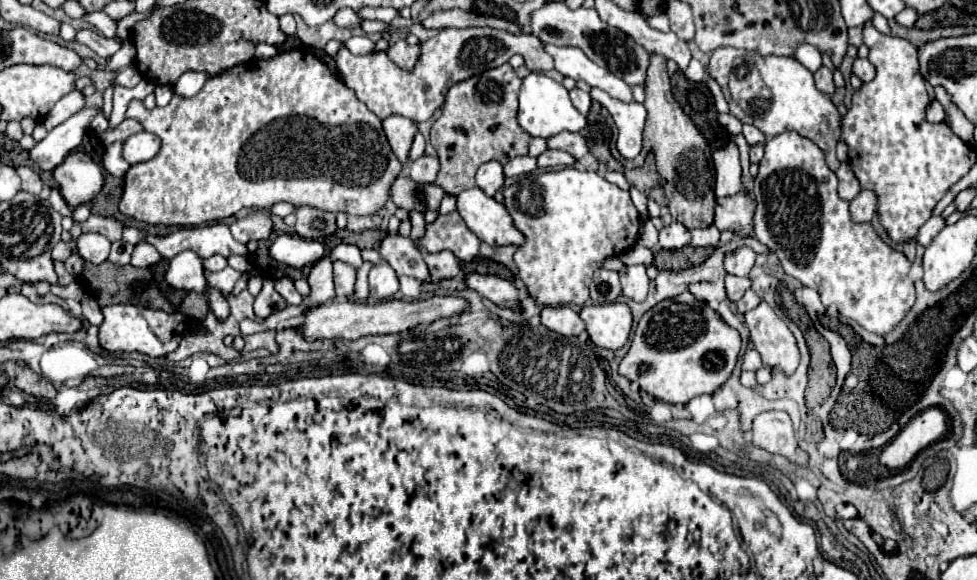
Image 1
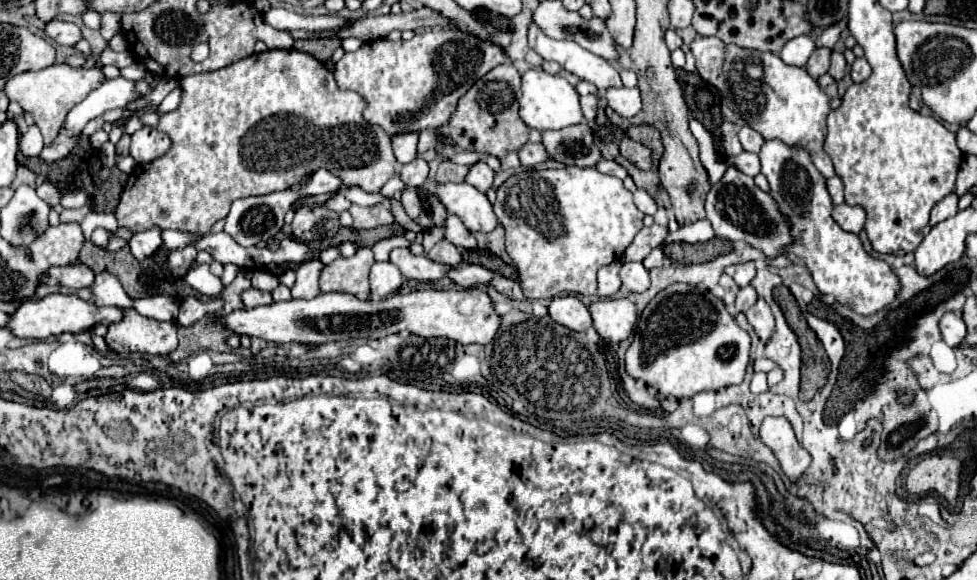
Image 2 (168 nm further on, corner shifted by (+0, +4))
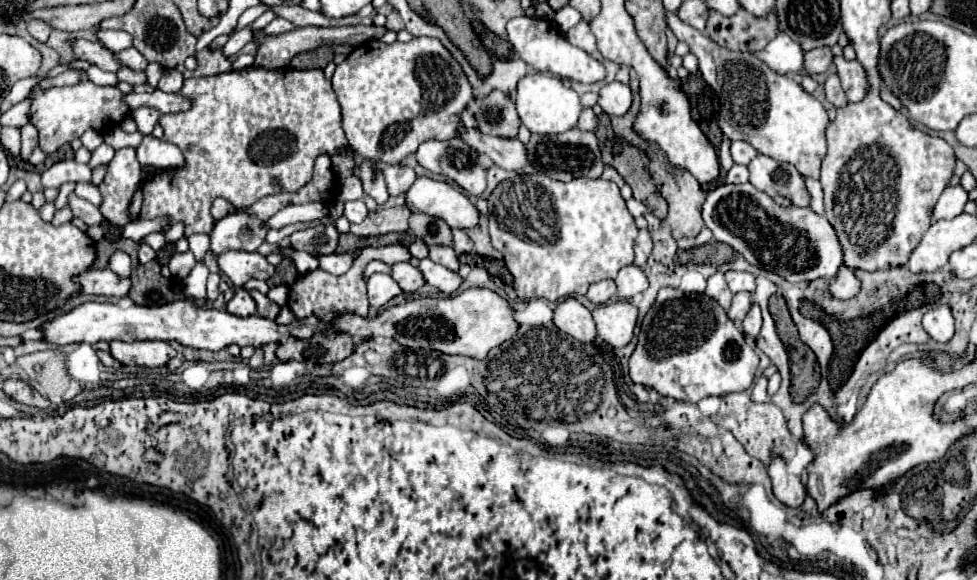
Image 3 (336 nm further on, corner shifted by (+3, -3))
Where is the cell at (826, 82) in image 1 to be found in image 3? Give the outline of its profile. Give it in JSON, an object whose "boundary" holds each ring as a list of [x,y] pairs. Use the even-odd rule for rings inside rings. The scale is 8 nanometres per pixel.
{"boundary":[[[826,46],[814,48],[814,50],[806,52],[806,56],[804,56],[804,68],[806,68],[806,72],[808,72],[810,76],[822,74],[822,72],[826,72],[826,70],[830,68],[832,58],[834,58],[834,56],[832,56],[830,48],[826,48]]]}

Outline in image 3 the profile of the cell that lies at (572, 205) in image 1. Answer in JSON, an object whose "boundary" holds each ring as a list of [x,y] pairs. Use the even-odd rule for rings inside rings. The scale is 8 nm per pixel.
{"boundary":[[[544,174],[514,176],[494,188],[488,198],[488,210],[492,246],[504,254],[506,268],[514,276],[514,290],[522,300],[546,298],[550,302],[558,302],[568,296],[584,296],[590,284],[616,278],[618,270],[634,260],[638,228],[620,196],[620,188],[614,182],[602,178],[574,178],[570,182],[558,182]]]}

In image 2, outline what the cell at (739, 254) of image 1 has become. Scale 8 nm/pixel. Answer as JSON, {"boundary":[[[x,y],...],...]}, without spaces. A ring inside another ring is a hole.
{"boundary":[[[749,261],[749,263],[739,263],[739,265],[729,265],[729,267],[725,269],[725,273],[731,275],[739,287],[745,287],[745,285],[749,285],[749,283],[753,281],[753,277],[755,277],[755,263]]]}

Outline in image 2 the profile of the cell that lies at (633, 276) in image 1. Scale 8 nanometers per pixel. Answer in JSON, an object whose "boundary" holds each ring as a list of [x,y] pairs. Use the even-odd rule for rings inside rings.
{"boundary":[[[623,263],[621,281],[627,291],[643,293],[649,289],[649,271],[643,267],[643,263]]]}

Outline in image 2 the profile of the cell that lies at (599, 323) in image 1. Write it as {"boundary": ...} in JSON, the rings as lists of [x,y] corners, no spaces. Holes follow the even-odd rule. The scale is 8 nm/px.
{"boundary":[[[599,299],[589,305],[589,311],[597,333],[605,341],[625,341],[637,323],[637,307],[629,299]]]}

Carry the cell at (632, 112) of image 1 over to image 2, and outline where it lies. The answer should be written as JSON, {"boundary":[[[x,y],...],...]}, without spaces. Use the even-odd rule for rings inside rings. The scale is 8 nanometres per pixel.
{"boundary":[[[609,87],[605,93],[605,99],[613,111],[617,111],[621,117],[633,117],[641,109],[641,95],[639,89],[633,87]]]}

